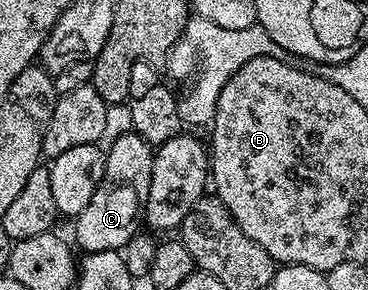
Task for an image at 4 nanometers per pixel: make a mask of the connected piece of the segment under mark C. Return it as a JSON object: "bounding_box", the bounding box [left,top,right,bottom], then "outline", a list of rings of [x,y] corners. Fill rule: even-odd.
{"bounding_box":[75,134,154,254],"outline":[[[124,134],[115,142],[108,143],[105,155],[103,180],[91,196],[91,204],[75,216],[77,222],[77,242],[85,254],[124,251],[128,242],[139,233],[143,226],[147,208],[147,192],[151,192],[151,168],[153,167],[154,147],[135,134]]]}

